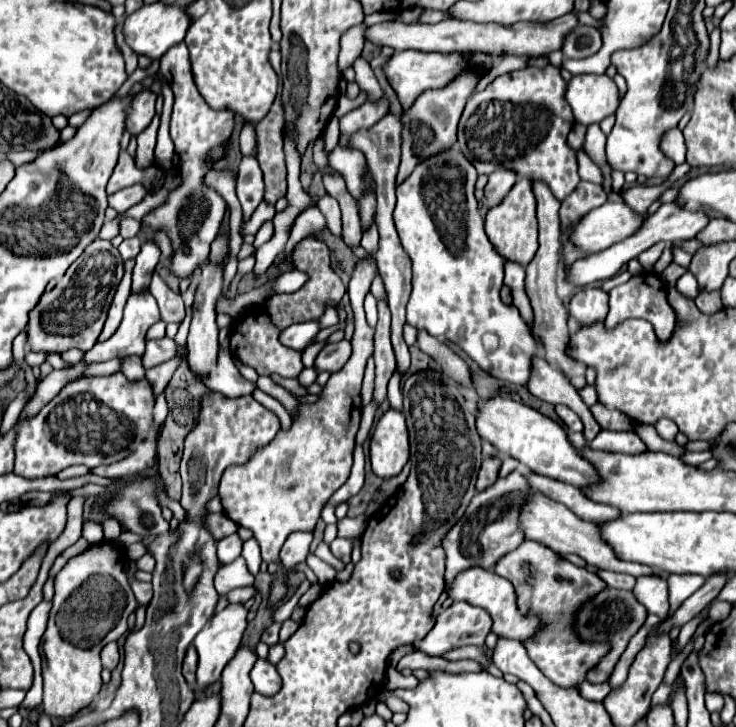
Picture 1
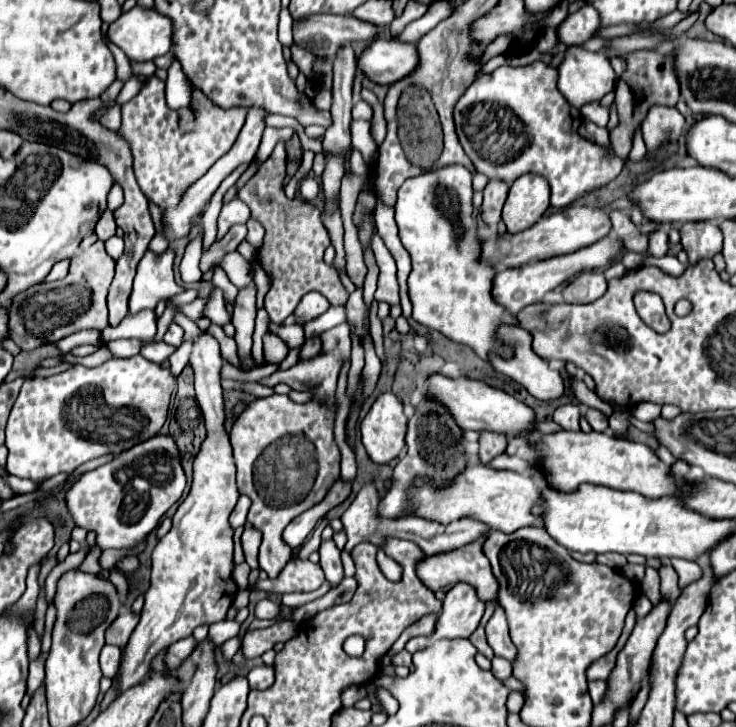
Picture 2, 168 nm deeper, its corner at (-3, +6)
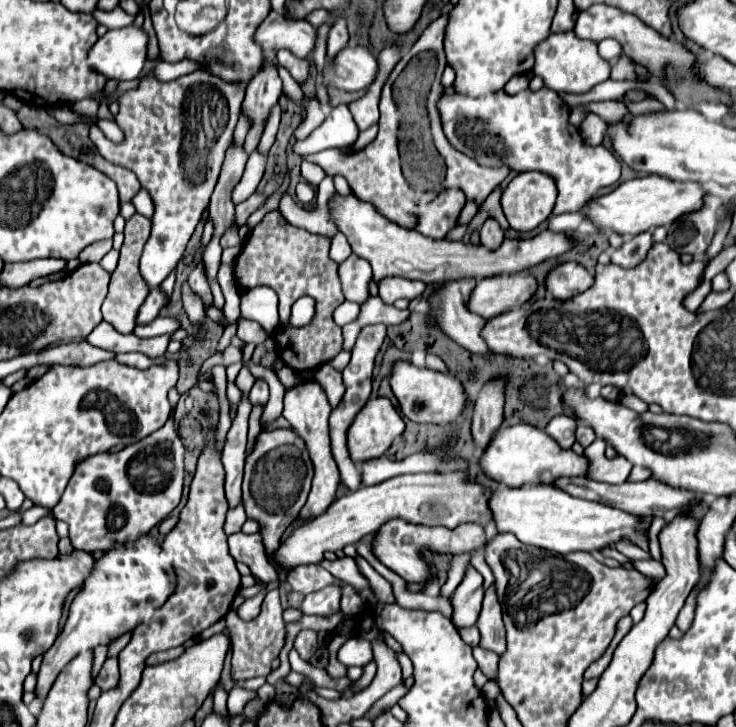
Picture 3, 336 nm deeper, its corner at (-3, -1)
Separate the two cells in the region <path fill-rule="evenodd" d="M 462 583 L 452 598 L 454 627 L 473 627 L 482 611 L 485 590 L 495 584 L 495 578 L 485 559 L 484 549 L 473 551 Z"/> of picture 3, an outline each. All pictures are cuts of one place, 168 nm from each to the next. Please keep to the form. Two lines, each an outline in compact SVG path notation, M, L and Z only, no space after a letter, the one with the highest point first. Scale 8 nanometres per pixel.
M484 549L473 551L469 565L474 566L482 574L484 578L484 590L488 589L492 584L495 584L492 569L485 559Z
M468 565L462 583L455 589L452 598L454 627L473 627L478 621L485 598L484 578L474 566Z

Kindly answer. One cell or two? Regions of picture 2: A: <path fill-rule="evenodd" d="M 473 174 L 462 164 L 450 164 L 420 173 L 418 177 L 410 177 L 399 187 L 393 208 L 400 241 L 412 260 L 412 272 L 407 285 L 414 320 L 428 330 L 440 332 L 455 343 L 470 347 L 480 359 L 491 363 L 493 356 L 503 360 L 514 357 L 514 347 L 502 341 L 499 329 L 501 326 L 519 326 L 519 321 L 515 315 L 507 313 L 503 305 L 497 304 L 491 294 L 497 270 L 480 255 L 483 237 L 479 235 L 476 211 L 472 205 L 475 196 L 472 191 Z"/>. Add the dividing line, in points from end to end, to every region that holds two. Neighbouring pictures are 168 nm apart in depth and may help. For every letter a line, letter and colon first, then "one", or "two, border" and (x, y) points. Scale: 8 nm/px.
A: one

